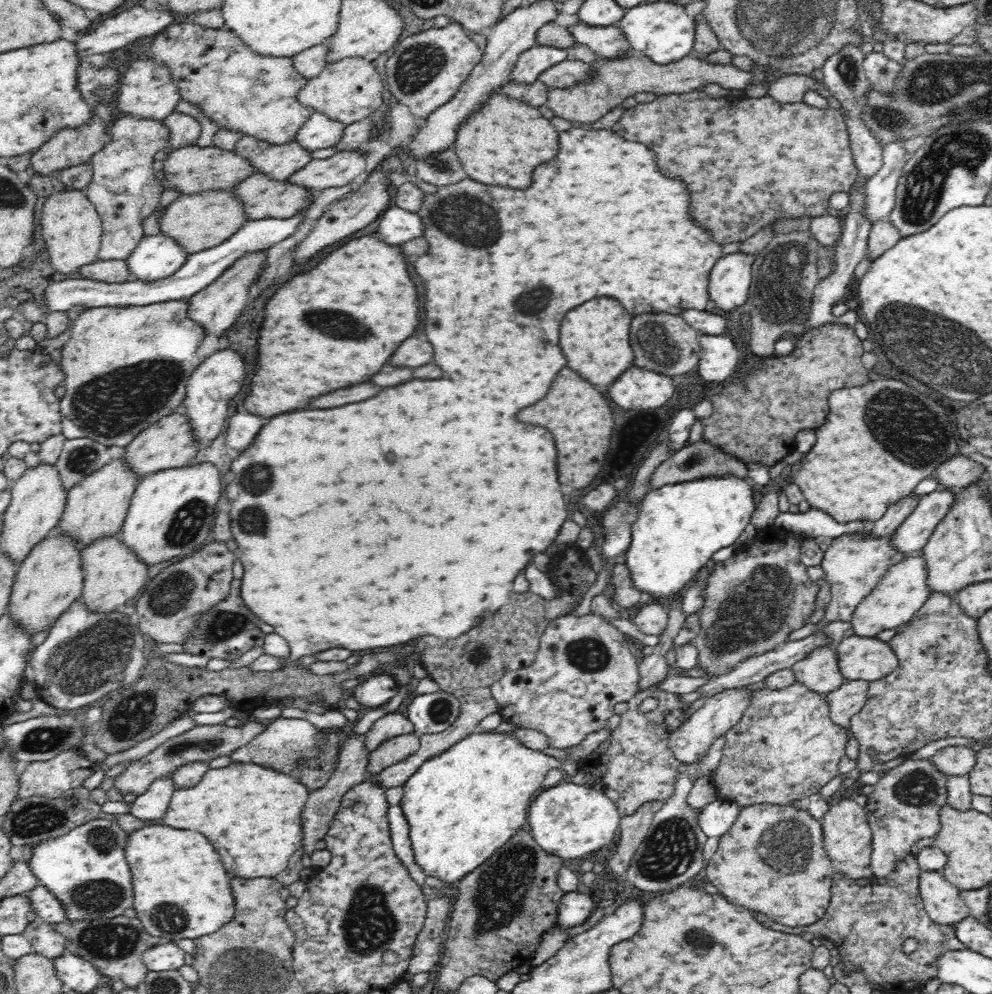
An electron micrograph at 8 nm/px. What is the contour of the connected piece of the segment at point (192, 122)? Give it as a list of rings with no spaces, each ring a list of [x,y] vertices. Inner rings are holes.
[[[174,111],[163,123],[170,129],[169,150],[196,145],[202,128],[200,122],[191,115]]]

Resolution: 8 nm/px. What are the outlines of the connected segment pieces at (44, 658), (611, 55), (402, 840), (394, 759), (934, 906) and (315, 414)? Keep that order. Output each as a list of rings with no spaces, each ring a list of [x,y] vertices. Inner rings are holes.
[[[79,599],[65,610],[49,628],[48,637],[31,654],[30,665],[35,674],[38,695],[48,704],[64,710],[88,706],[108,692],[121,689],[138,678],[144,663],[144,636],[134,617],[124,614],[121,608],[112,612],[92,612]]]
[[[579,22],[570,26],[569,30],[578,43],[588,46],[600,60],[611,61],[638,54],[616,24],[606,28],[593,28]]]
[[[390,805],[386,817],[388,817],[388,825],[390,825],[390,838],[393,844],[393,849],[398,855],[398,858],[405,864],[409,870],[410,876],[420,885],[422,891],[423,885],[426,882],[426,873],[416,865],[414,861],[414,851],[409,837],[409,826],[404,811],[400,805]]]
[[[406,734],[390,738],[369,754],[367,772],[378,774],[381,770],[408,758],[418,750],[418,734]]]
[[[941,871],[922,872],[919,891],[923,907],[938,924],[956,925],[962,918],[970,917],[970,909],[962,900],[962,889],[950,884]]]
[[[480,370],[476,376],[476,390],[468,390],[468,386],[458,386],[454,380],[412,380],[394,388],[382,390],[378,396],[354,402],[328,410],[300,410],[272,418],[262,432],[256,436],[254,446],[244,450],[232,464],[264,464],[274,468],[274,488],[262,490],[260,494],[236,496],[236,514],[232,512],[232,532],[238,542],[240,562],[244,566],[242,578],[242,598],[245,605],[260,620],[274,626],[275,633],[283,636],[289,644],[290,654],[286,665],[308,654],[316,654],[330,648],[348,648],[348,650],[364,650],[364,648],[382,648],[410,642],[420,636],[436,636],[436,638],[458,638],[472,627],[479,625],[486,614],[494,614],[501,606],[507,604],[513,594],[514,578],[530,564],[532,556],[544,552],[560,532],[560,526],[568,518],[568,508],[564,502],[564,494],[560,490],[558,474],[556,474],[556,444],[552,434],[546,428],[520,424],[516,432],[508,430],[508,440],[502,440],[504,420],[516,420],[514,416],[506,416],[504,412],[504,380],[500,386],[492,386],[488,374],[484,374],[484,382],[480,380]],[[246,504],[254,504],[264,514],[264,530],[262,532],[246,532],[238,516],[240,508],[248,508]],[[278,504],[284,504],[280,510],[274,510]]]

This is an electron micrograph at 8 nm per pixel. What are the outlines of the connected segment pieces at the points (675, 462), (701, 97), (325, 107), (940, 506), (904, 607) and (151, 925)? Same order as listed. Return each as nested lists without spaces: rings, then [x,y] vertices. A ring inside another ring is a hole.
[[[702,440],[676,451],[671,458],[658,466],[650,478],[650,489],[658,490],[668,484],[682,484],[682,482],[694,482],[694,480],[706,480],[706,478],[730,478],[730,476],[750,481],[750,473],[745,464],[731,458],[728,454],[723,454],[718,448]]]
[[[690,91],[677,95],[657,95],[654,102],[647,104],[637,104],[634,108],[626,110],[620,120],[614,125],[613,131],[618,133],[626,140],[632,142],[640,142],[646,144],[650,150],[654,150],[658,154],[658,166],[666,176],[680,176],[684,178],[684,182],[690,188],[690,198],[692,198],[692,216],[694,220],[704,226],[706,230],[710,230],[710,234],[714,236],[716,242],[720,244],[728,244],[728,242],[745,241],[747,238],[754,236],[764,226],[772,225],[778,218],[789,216],[811,216],[817,217],[826,215],[826,208],[829,207],[828,200],[835,192],[850,192],[857,181],[858,169],[855,168],[853,154],[850,148],[850,133],[847,130],[844,116],[838,110],[822,110],[817,107],[810,106],[805,103],[798,104],[779,104],[773,98],[766,94],[761,98],[743,97],[724,97],[712,98],[706,91]]]
[[[354,57],[328,63],[316,77],[307,80],[307,85],[299,92],[299,102],[314,111],[321,112],[332,120],[346,125],[354,124],[370,117],[378,110],[384,99],[385,83],[370,57]]]
[[[936,490],[923,496],[916,509],[893,532],[890,547],[902,555],[922,550],[954,504],[954,491]]]
[[[923,554],[906,556],[898,564],[890,566],[877,588],[856,607],[851,618],[852,630],[855,634],[862,637],[875,637],[882,630],[896,629],[910,622],[917,610],[920,610],[928,597],[933,594],[928,587],[927,574],[927,564]]]
[[[148,824],[127,834],[124,854],[131,870],[133,909],[150,936],[167,942],[195,939],[213,934],[234,916],[234,898],[228,874],[216,848],[198,832],[176,829],[165,824]]]

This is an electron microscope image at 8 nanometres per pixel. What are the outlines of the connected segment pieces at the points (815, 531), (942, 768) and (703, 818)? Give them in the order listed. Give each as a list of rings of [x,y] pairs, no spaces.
[[[810,508],[806,514],[790,514],[783,512],[775,519],[775,526],[793,533],[809,534],[824,538],[841,537],[843,534],[864,534],[868,526],[862,521],[840,523],[833,520],[828,514]]]
[[[948,746],[932,758],[938,771],[948,777],[967,775],[976,764],[976,746]]]
[[[717,798],[697,812],[698,824],[707,837],[719,838],[728,832],[740,809],[738,803]]]

